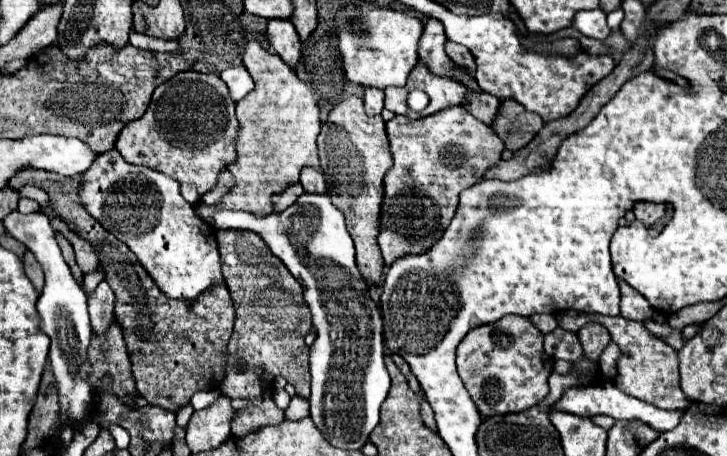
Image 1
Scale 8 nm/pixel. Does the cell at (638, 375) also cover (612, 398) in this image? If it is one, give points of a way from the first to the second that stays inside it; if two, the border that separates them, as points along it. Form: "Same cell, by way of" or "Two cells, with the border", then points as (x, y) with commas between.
Two cells, with the border (613, 382), (626, 395), (657, 406), (657, 408), (681, 412)

